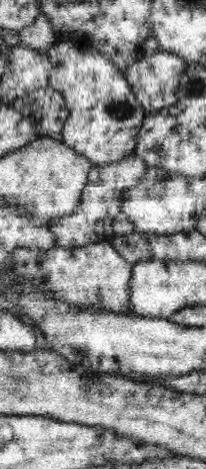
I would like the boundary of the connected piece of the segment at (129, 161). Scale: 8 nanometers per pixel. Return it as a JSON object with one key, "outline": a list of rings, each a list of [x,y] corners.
{"outline":[[[136,154],[128,156],[118,162],[110,162],[106,165],[95,165],[90,169],[86,187],[82,190],[80,204],[70,216],[50,218],[50,229],[54,231],[56,237],[55,248],[62,247],[81,247],[99,239],[110,241],[115,234],[113,233],[113,221],[117,214],[121,212],[121,194],[126,189],[138,184],[142,184],[148,166],[145,160]]]}

